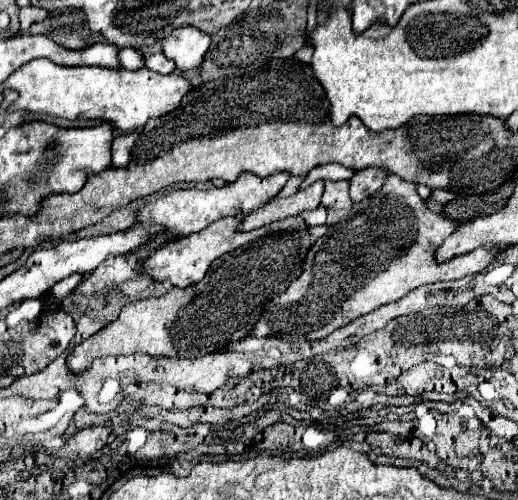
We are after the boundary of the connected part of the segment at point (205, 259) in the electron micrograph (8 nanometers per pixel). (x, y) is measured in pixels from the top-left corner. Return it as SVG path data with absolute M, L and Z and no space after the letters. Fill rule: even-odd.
M237 216L237 218L221 218L217 222L213 222L211 226L207 226L205 230L201 232L195 232L193 236L187 236L185 240L177 240L177 242L171 242L163 248L159 248L155 254L151 254L147 260L145 260L145 270L149 276L153 276L157 282L163 282L165 278L171 278L171 284L173 286L179 286L179 288L185 288L187 284L195 284L197 280L201 280L207 272L207 268L211 266L211 262L219 256L223 256L225 252L231 252L235 250L237 246L243 246L259 236L265 236L269 234L271 230L305 230L305 222L299 218L299 216L293 216L293 218L287 218L279 224L273 224L273 226L267 226L267 228L259 228L259 230L253 230L253 232L237 232L237 224L243 220L245 216Z

